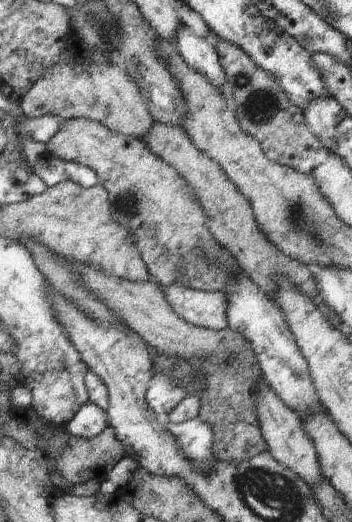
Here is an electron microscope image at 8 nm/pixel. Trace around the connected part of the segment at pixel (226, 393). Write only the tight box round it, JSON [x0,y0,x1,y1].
[71,262,268,461]

